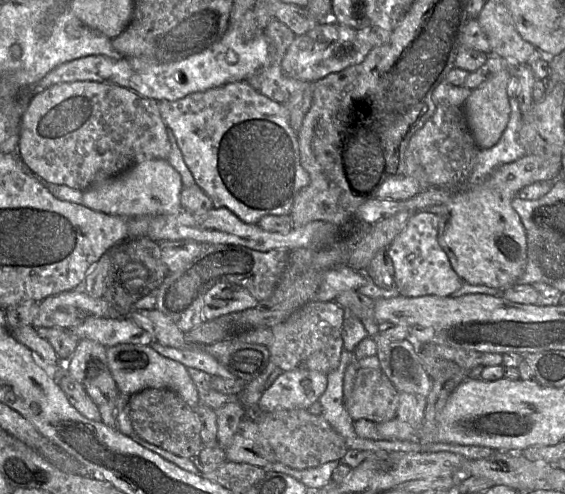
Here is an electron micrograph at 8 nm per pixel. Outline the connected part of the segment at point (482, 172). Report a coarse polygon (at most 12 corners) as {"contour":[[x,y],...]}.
{"contour":[[511,113],[498,142],[479,149],[465,185],[476,185],[500,166],[526,155],[519,142],[522,113]]}

